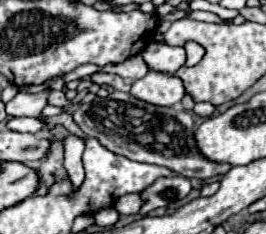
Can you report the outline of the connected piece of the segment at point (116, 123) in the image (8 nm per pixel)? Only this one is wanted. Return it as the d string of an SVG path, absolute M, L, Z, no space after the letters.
M109 92L105 98L95 98L91 102L83 102L75 114L75 124L89 138L97 138L105 148L115 154L121 154L129 160L157 164L173 170L185 178L209 180L219 174L225 174L231 166L209 162L209 158L201 158L197 154L197 146L193 144L193 118L183 108L161 108L147 104L139 98L133 98L127 92Z

